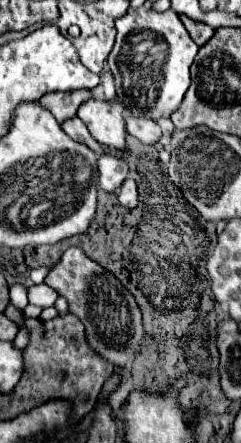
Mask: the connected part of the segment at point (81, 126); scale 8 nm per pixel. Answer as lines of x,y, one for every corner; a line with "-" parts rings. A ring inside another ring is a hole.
75,117
75,119
69,119
67,123
63,123
61,125
63,127
63,131
71,137
71,139
75,139
75,141
79,141
79,143
85,143
91,151
95,151
95,153
99,153
99,155
103,155
103,153
107,153
107,149
101,145
101,143
97,143
93,137
91,137
91,133
89,133
89,129
85,127
85,123
79,119
79,117

